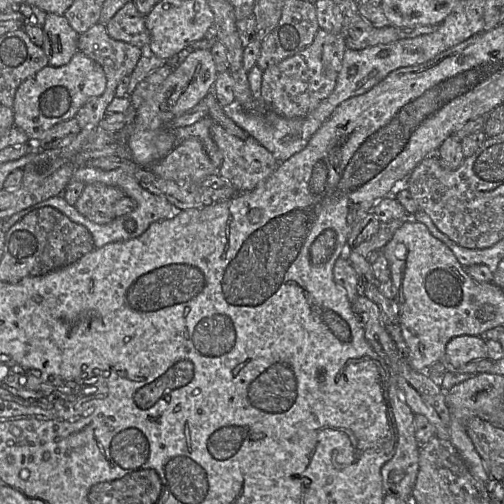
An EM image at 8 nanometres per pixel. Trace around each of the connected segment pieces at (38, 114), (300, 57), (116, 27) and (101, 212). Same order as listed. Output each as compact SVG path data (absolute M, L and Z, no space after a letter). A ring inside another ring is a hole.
M77 50L66 65L60 67L47 65L18 86L12 106L14 126L23 130L30 140L40 140L53 125L74 117L78 109L90 98L100 96L105 87L106 76L101 65Z
M319 29L308 47L263 71L261 96L265 107L288 119L307 116L334 90L346 48L342 33Z
M134 1L127 2L105 25L108 35L132 44L146 52L150 43L150 33L145 24L145 15L141 14Z
M102 183L85 184L74 207L88 220L105 225L115 218L114 204L125 196L125 193L118 187Z

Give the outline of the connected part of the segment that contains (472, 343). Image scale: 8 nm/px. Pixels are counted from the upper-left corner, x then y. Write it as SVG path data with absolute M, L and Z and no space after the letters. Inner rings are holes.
M462 335L452 338L446 345L444 361L458 370L471 361L487 358L485 340L479 336Z

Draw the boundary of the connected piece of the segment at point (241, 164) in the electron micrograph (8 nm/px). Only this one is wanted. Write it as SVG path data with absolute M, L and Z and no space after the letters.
M217 123L211 125L210 135L222 154L217 174L231 182L238 192L253 190L279 164L266 148L250 136L240 139Z

